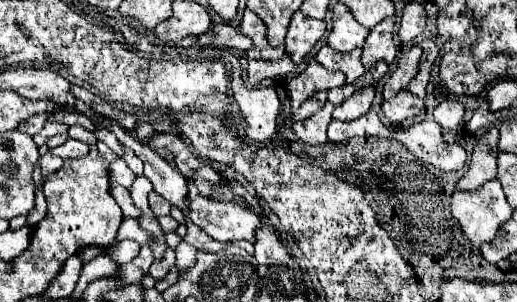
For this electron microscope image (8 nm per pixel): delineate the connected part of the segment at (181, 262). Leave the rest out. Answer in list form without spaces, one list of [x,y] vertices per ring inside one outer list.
[[[184,240],[176,246],[174,252],[176,252],[176,266],[178,266],[178,270],[192,266],[194,260],[196,260],[196,248],[192,248],[190,244],[186,244]]]

